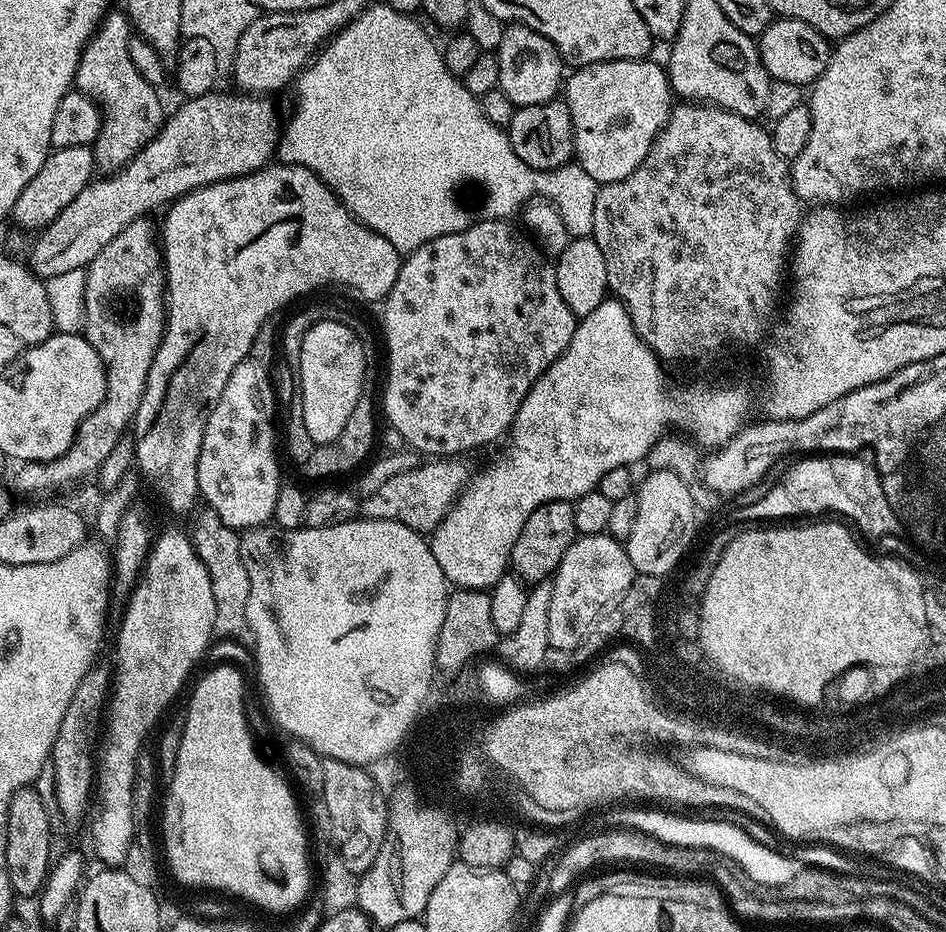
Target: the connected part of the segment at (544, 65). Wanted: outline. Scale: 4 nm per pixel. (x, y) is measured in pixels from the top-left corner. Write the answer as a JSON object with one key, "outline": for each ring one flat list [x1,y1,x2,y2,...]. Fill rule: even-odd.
{"outline":[[513,24,505,29,500,36,500,45,494,48,494,55,500,74,498,87,506,94,506,98,522,108,557,99,566,80,566,65,560,59,556,47,541,32,535,32,521,24]]}

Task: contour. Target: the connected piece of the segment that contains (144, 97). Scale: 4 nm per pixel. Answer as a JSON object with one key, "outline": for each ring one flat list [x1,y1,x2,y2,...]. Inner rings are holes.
{"outline":[[109,11,97,26,96,33,88,39,74,81,75,91,89,96,101,111,100,132,91,149,96,158,95,167,112,168,108,170,119,170,129,164,140,153,140,149,160,133,166,123,164,104,156,93,157,85,147,80,130,58,128,47,134,29,128,23,127,15,123,11,116,11]]}

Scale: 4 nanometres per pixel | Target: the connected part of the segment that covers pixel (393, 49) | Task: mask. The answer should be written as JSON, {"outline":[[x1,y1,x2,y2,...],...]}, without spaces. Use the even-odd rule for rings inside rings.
{"outline":[[372,2,364,12,358,13,348,25,338,31,326,44,316,52,314,59,296,76,296,109,292,117,286,120,282,128,282,135,278,141,278,156,285,164,300,164,310,169,324,184,328,185,349,212,360,223,365,224,371,232,377,232,394,250,407,254,418,250,426,242,434,238,442,238,442,234,454,234,458,230,466,230,483,220,508,220,519,213,529,202,539,198,555,205,558,214,565,224,569,237,591,236,594,226,594,198,596,197,597,182,582,170,582,166,575,162,563,164,549,172,526,166,508,141,507,131,501,125,490,122,486,114,482,114,479,99,470,90,466,90,463,79,454,75,446,66,441,45,435,44,428,37,428,32,416,21,415,15,399,12,390,7,387,2]]}

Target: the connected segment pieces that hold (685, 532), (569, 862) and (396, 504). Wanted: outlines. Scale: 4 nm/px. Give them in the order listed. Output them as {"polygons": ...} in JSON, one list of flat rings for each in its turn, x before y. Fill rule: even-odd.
{"polygons":[[[670,470,649,471,648,477,644,481,639,481,634,495,638,502,638,519,634,521,634,530,630,530,626,541,626,547,630,554,630,562,641,576,667,577,667,572,672,572,676,568,676,563,689,551,688,543,697,528,694,522,694,498,693,489,690,484,682,479,678,474,671,473]],[[614,828,611,831,593,832,586,836,585,840,578,841,574,846,572,844,550,868,548,872,550,874,548,876,547,873,546,876,547,891,549,888,552,894,567,893,573,881,588,872,587,868,592,868,595,864,602,863,603,860,625,860,623,862,625,865,643,866,645,869,659,870,664,874,676,874,680,869,680,852,683,847,674,845,674,850,665,851,664,847,667,843,659,841,656,837,652,837,652,852,648,852,648,856,636,856,636,840,648,840,650,834,635,832,632,829],[568,883,570,883,569,887]],[[432,458,412,470,394,475,374,494,361,499,359,515,366,520,398,522,415,532,430,534,442,522,468,484,470,471,462,461,460,458]]]}

